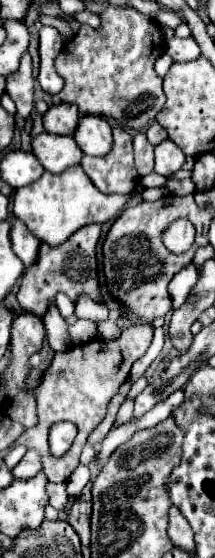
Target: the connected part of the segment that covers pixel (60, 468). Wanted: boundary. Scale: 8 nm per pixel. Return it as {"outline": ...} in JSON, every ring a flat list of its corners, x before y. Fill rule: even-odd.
{"outline":[[132,326,128,330,122,330,122,336,114,342,102,342,100,350,98,350,98,340,90,340,86,344,80,344,80,346,74,346,70,348,68,352,58,352,50,364,50,368,46,370,40,386,34,390,36,394,36,402,38,402,38,426,34,428,28,428,16,442,16,444,24,444,26,448,36,448,42,452,42,464,44,464,44,472,48,476,50,482,66,482,68,476,74,472,74,468,80,464,80,454,82,454,82,448,86,444,86,438,90,436,90,432,104,420,106,416,106,408,108,408,108,402,112,400,112,396,118,392,120,384,128,378,130,374,130,366,148,350,152,342,152,328,150,326],[60,420,70,420,78,426,78,436,70,448,70,452,62,458,52,458,50,452,48,452,48,428]]}

